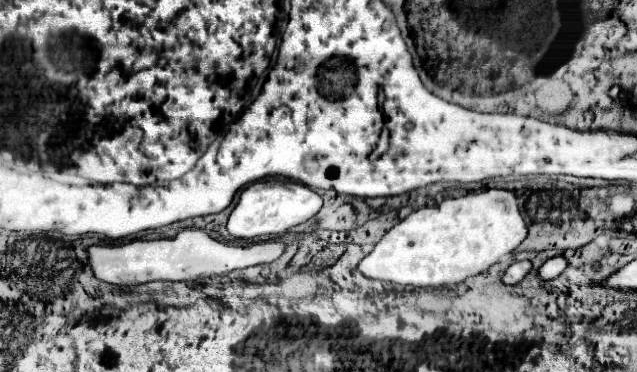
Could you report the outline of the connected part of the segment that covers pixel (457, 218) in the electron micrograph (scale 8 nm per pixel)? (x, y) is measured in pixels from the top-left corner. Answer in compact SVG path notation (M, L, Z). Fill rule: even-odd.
M486 189L444 199L436 207L416 209L374 245L358 269L380 281L434 289L454 287L472 275L484 273L502 255L510 255L526 235L528 227L520 215L516 195L506 189Z

